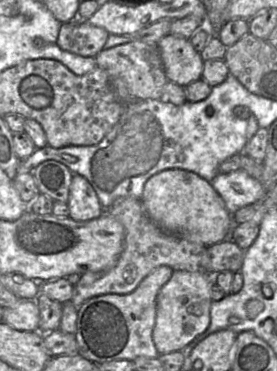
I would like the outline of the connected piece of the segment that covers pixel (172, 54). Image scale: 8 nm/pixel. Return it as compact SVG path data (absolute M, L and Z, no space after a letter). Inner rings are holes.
M167 34L158 41L157 46L168 81L187 87L202 79L204 61L189 39Z

